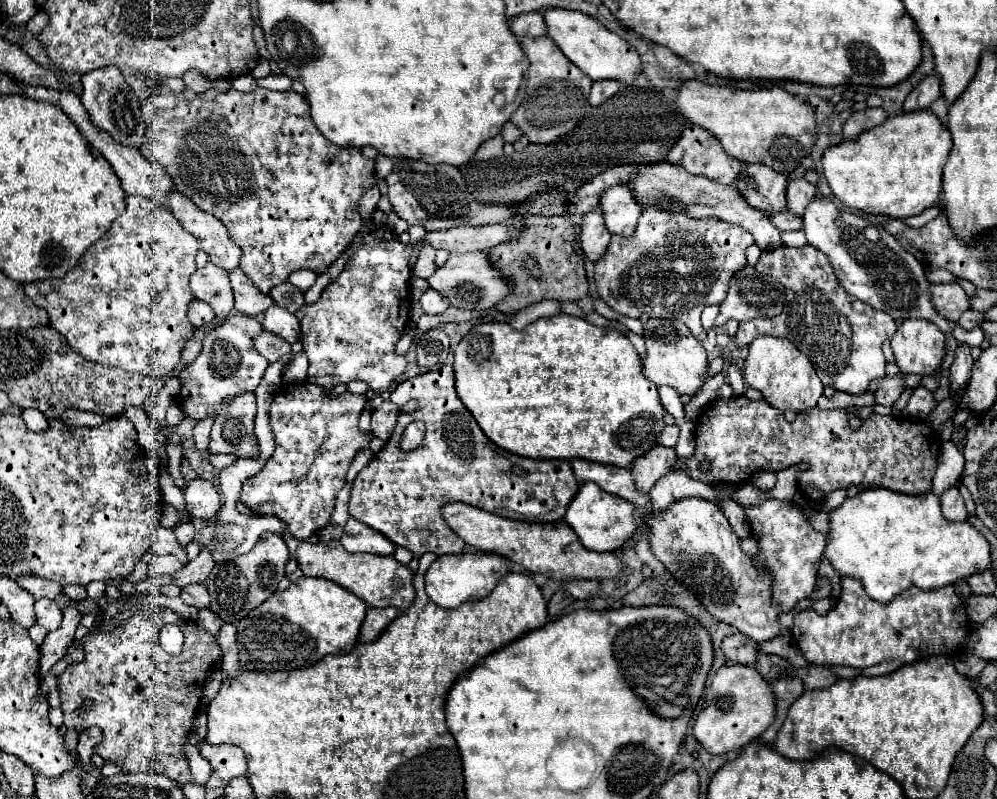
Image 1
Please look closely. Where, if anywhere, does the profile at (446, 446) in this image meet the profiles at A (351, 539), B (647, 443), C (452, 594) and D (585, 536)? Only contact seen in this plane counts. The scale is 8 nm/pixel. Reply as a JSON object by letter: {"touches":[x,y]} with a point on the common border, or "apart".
{"A":{"touches":[373,528]},"B":{"touches":[488,436]},"C":{"touches":[452,552]},"D":{"touches":[570,500]}}

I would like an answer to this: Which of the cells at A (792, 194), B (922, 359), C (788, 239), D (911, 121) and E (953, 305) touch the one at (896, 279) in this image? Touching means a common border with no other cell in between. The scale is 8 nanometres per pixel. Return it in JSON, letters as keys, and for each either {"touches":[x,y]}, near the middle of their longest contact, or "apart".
{"A":{"touches":[807,205]},"B":{"touches":[927,320]},"C":{"touches":[804,235]},"D":{"touches":[853,210]},"E":{"touches":[936,308]}}

